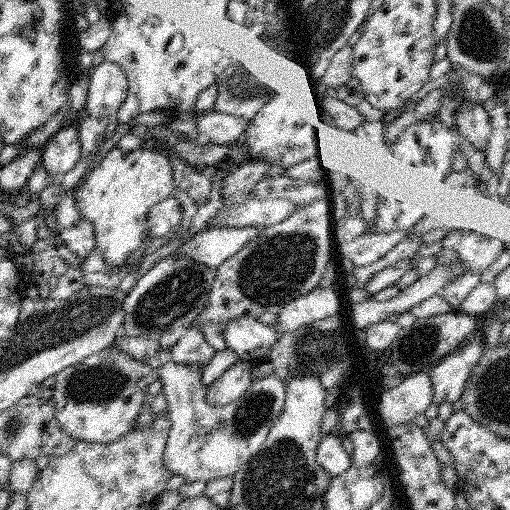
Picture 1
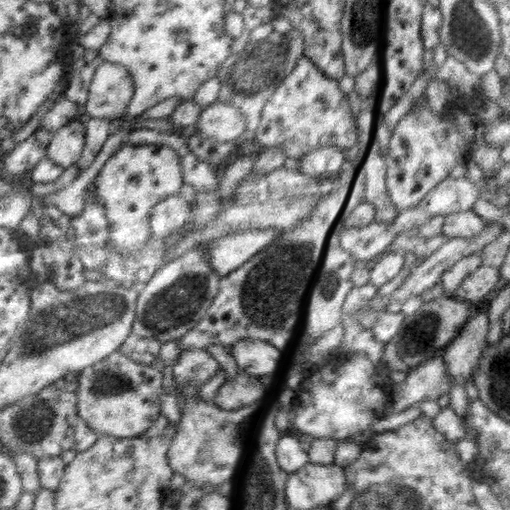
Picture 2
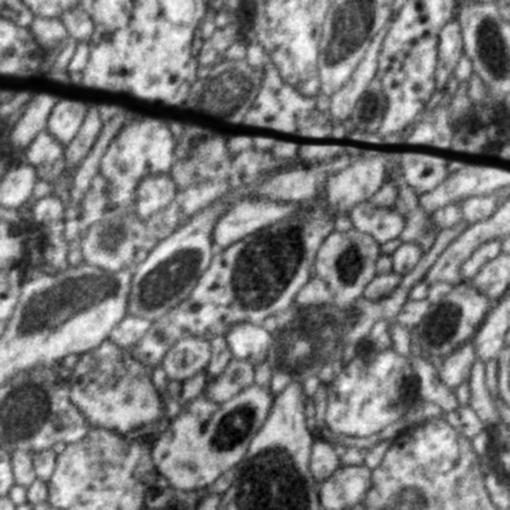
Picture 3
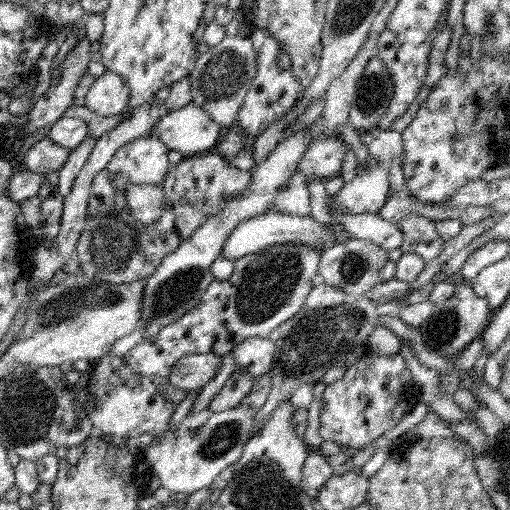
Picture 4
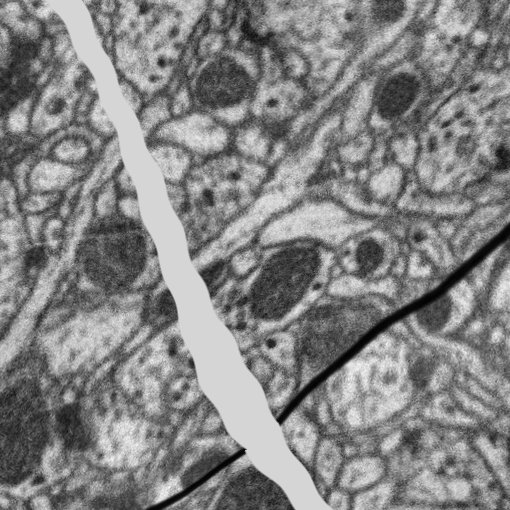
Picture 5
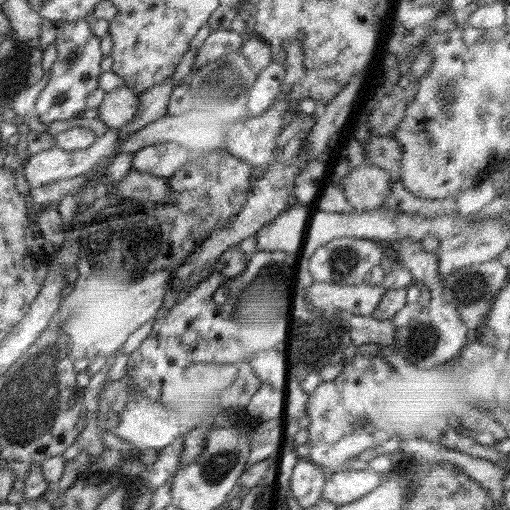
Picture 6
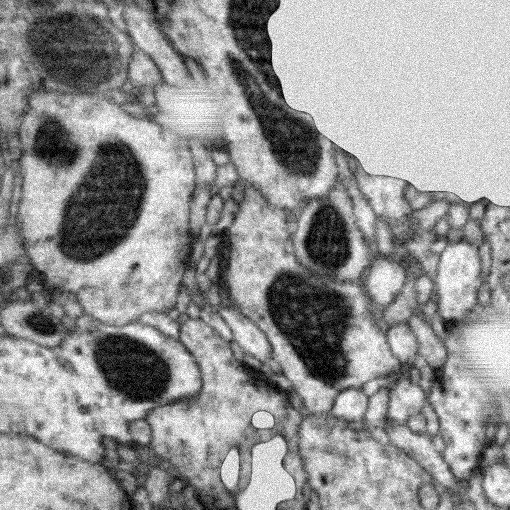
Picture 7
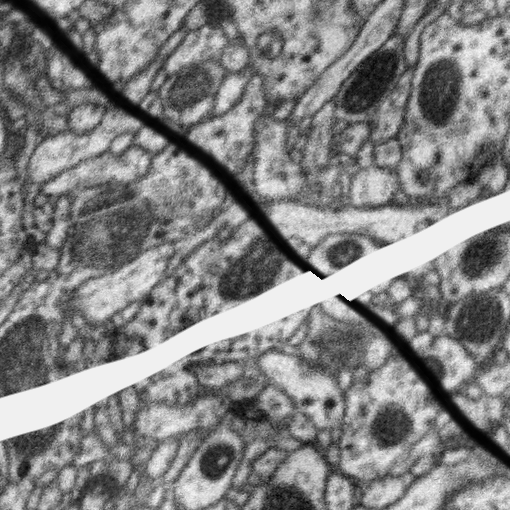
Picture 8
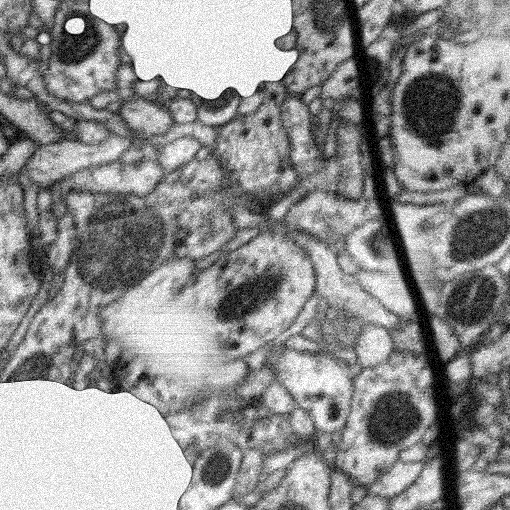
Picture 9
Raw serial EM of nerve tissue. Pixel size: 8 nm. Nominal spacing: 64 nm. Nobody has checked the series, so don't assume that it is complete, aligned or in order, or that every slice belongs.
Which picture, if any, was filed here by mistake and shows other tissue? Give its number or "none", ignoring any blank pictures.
7

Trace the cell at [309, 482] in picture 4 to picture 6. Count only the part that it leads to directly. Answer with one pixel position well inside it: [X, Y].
[307, 483]

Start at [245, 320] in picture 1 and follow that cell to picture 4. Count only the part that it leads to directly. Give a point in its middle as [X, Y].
[256, 355]

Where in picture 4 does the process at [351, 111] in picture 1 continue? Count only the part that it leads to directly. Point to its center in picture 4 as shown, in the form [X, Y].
[387, 145]

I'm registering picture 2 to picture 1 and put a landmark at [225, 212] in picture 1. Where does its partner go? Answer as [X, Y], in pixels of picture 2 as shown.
[230, 215]

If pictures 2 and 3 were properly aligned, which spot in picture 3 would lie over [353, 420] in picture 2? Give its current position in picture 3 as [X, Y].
[377, 415]

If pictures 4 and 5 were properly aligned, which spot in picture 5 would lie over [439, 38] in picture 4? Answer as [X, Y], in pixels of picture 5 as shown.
[475, 50]

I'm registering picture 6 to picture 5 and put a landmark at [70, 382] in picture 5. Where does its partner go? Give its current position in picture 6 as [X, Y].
[83, 368]

